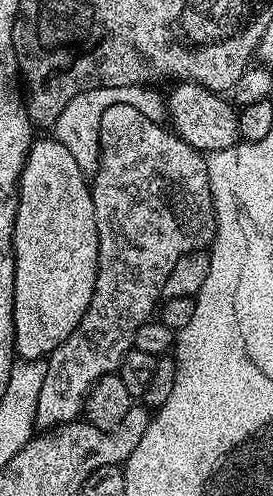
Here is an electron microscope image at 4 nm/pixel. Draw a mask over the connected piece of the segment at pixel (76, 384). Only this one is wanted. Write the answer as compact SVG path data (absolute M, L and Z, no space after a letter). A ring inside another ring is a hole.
M114 103L102 111L100 163L90 177L100 244L94 295L90 295L90 307L86 307L82 323L46 358L46 380L38 395L37 430L51 431L85 412L97 384L119 370L122 359L136 344L138 327L153 316L174 263L196 249L207 250L216 237L216 210L212 207L205 154L186 144L171 128L162 126L160 121L142 115L138 107L130 107L130 103Z

